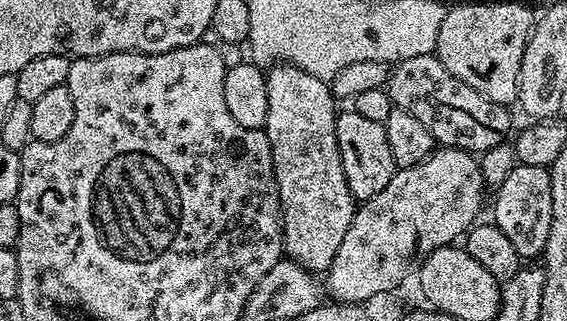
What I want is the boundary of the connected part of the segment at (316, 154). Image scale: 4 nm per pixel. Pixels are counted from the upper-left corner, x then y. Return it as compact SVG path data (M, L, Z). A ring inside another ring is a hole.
M274 65L267 71L267 121L264 132L273 150L275 181L281 202L281 233L283 251L300 267L314 273L328 272L339 245L353 220L355 200L343 173L343 161L339 157L337 140L338 100L333 98L330 84L319 77L311 77L298 67Z

